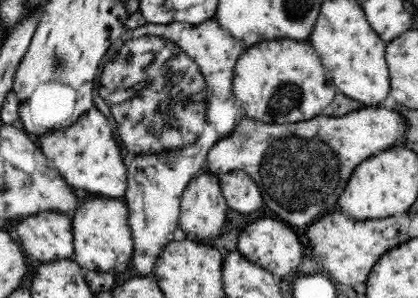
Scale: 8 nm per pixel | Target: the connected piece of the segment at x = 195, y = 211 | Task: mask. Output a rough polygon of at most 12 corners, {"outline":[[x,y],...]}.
{"outline":[[202,170],[180,199],[180,235],[225,233],[228,205],[217,175]]}

